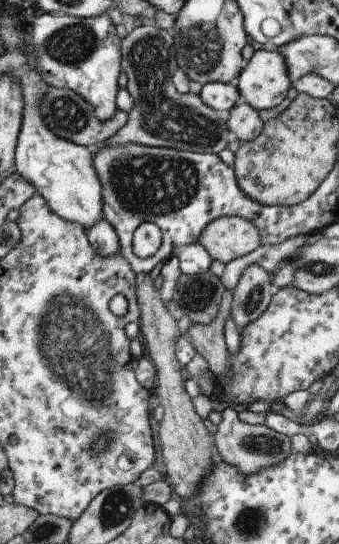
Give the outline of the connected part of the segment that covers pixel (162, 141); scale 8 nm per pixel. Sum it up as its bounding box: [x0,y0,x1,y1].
[88,25,235,157]

